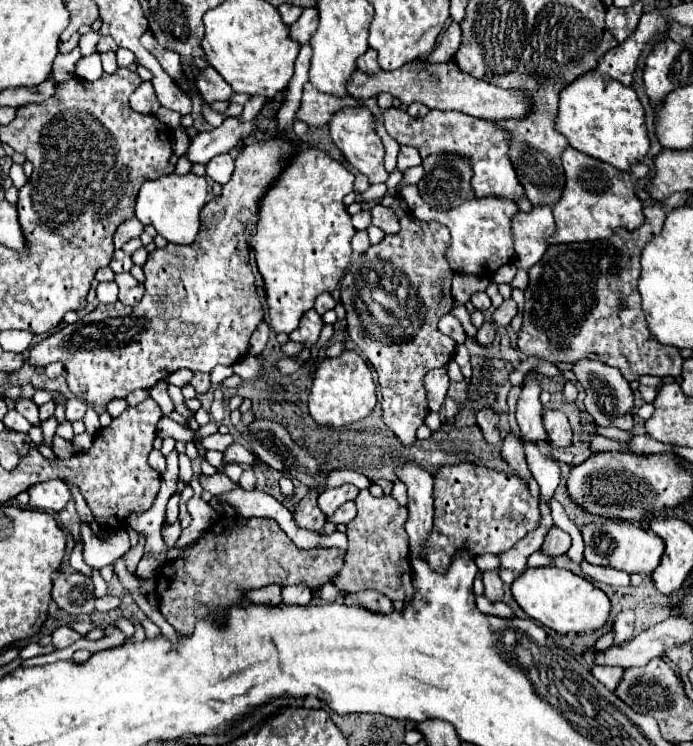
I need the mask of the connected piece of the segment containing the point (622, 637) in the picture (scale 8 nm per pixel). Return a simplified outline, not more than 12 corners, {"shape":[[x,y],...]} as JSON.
{"shape":[[634,610],[614,620],[614,644],[624,644],[634,634]]}

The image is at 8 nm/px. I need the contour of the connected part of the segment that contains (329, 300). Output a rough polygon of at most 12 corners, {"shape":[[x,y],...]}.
{"shape":[[328,292],[316,298],[314,310],[324,314],[336,306]]}

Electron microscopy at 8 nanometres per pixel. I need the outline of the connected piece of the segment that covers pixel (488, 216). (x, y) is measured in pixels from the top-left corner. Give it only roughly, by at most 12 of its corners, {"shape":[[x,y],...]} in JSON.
{"shape":[[416,186],[400,190],[412,216],[448,226],[452,272],[494,274],[514,258],[500,196],[438,212]]}

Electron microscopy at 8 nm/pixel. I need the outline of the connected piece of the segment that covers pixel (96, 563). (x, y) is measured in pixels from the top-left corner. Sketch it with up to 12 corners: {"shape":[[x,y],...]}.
{"shape":[[82,524],[84,562],[102,568],[130,550],[124,528],[100,540]]}

